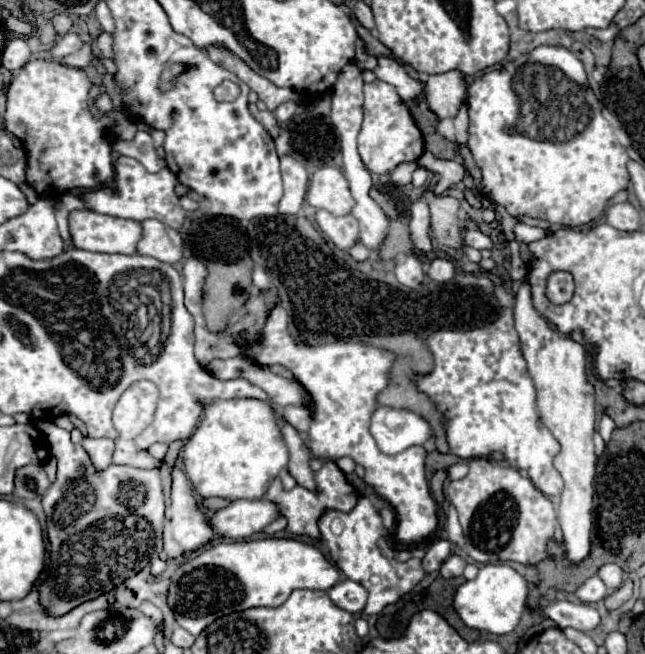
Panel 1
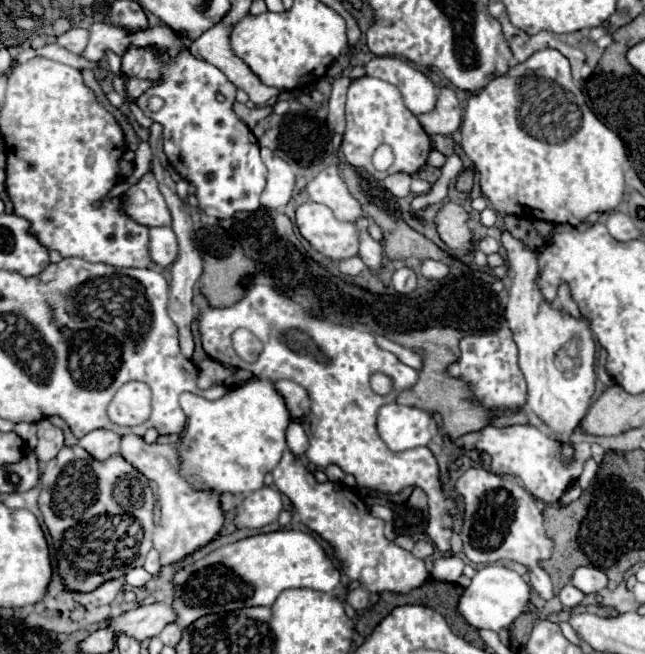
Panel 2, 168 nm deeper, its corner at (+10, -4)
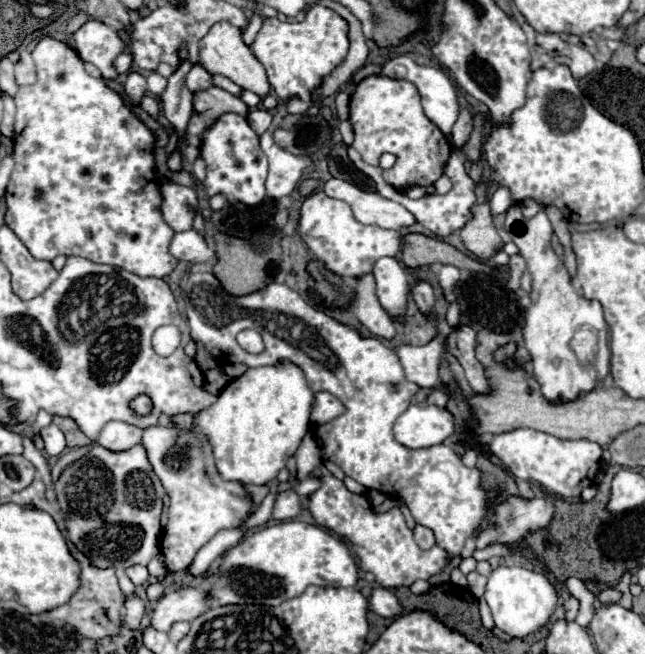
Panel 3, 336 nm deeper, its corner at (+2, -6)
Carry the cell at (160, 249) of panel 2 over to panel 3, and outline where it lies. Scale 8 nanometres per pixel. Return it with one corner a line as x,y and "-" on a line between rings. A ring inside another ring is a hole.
186,230
186,232
174,234
174,238
170,242
170,254
176,260
184,260
184,262
198,262
198,264
216,262
214,250
208,246
208,242
196,230

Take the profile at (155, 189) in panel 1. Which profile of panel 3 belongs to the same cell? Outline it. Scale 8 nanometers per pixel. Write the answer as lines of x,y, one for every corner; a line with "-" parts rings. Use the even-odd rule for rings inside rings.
174,182
160,184
162,196
162,218
174,232
192,228
192,208
198,206
194,188
186,188

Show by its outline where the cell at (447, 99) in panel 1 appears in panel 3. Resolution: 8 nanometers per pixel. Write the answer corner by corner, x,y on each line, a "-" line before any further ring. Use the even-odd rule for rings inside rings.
462,108
458,120
456,120
454,128
452,128
452,142
454,142
456,150
468,140
470,132
472,132
472,116
470,116
470,112
466,108

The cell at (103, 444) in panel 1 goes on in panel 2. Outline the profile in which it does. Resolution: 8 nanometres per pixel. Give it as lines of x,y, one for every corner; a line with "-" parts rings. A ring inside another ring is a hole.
92,430
80,438
80,446
88,450
96,460
106,460
120,450
120,436
112,430

